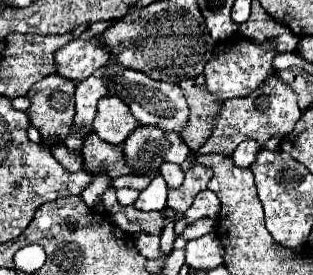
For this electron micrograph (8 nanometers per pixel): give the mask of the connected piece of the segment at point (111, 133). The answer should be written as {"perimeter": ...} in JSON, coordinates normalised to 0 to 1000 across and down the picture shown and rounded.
{"perimeter":[[[339,353],[313,375],[313,411],[300,433],[300,484],[364,527],[390,527],[403,498],[441,469],[447,447],[415,411],[415,389],[383,353]]]}

